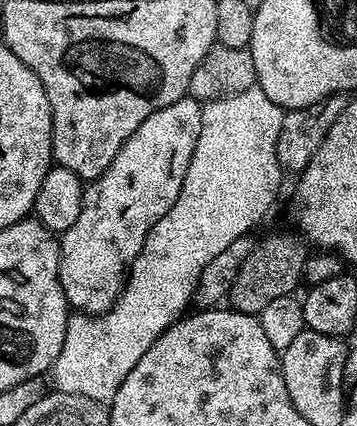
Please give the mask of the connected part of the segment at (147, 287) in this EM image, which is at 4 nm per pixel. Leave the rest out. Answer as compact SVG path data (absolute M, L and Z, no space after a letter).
M258 88L238 92L238 96L230 96L226 100L209 102L203 107L202 132L198 132L198 144L186 168L178 200L174 200L170 212L166 212L166 216L162 216L162 220L158 220L158 224L154 224L146 236L142 252L138 252L132 269L128 271L128 280L120 299L105 314L76 312L69 317L62 352L58 352L50 371L51 381L56 381L55 389L59 393L77 394L95 402L111 403L118 388L122 388L122 380L126 380L126 376L130 376L130 368L134 368L134 364L146 356L150 344L154 344L162 332L180 321L189 309L188 305L193 305L202 268L206 268L214 256L226 252L234 240L251 235L251 230L267 216L268 209L280 194L282 171L276 145L278 132L282 132L284 115L285 111Z

